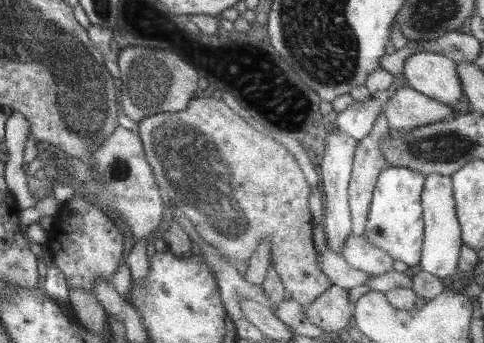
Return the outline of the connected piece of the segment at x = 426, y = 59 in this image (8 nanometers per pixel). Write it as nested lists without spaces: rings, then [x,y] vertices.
[[[417,52],[407,56],[403,72],[408,86],[428,98],[454,107],[462,98],[457,62],[435,52]]]

